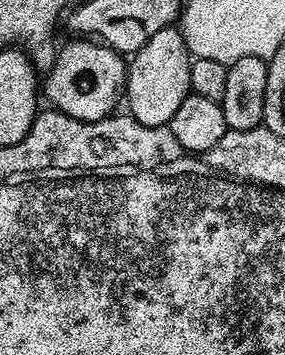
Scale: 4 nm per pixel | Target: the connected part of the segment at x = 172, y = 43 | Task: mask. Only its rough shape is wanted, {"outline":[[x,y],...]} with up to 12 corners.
{"outline":[[179,26],[158,29],[126,67],[126,103],[167,127],[190,94]]}

